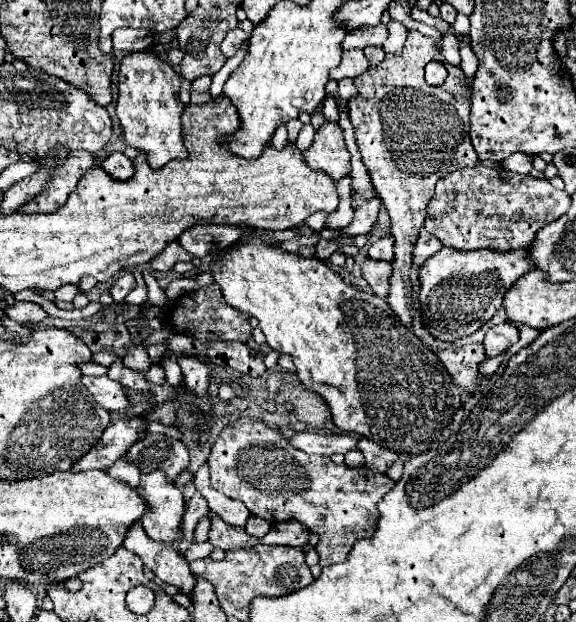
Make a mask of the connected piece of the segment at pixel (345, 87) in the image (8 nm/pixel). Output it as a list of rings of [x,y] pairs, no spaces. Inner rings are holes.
[[[340,80],[338,88],[340,88],[340,110],[348,110],[348,98],[356,94],[356,86],[352,84],[352,80]]]

